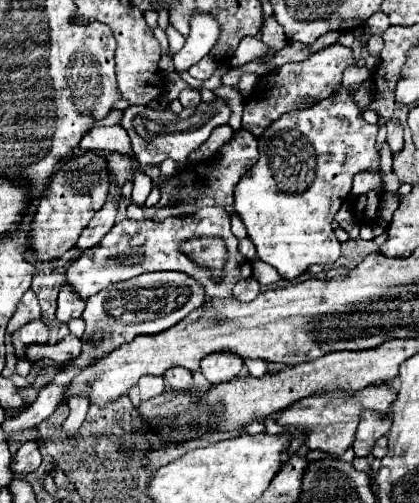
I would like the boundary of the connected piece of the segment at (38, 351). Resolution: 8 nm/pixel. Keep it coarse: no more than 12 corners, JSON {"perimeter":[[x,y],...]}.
{"perimeter":[[66,335],[56,345],[30,345],[30,361],[48,357],[68,363],[82,351],[82,341]]}

